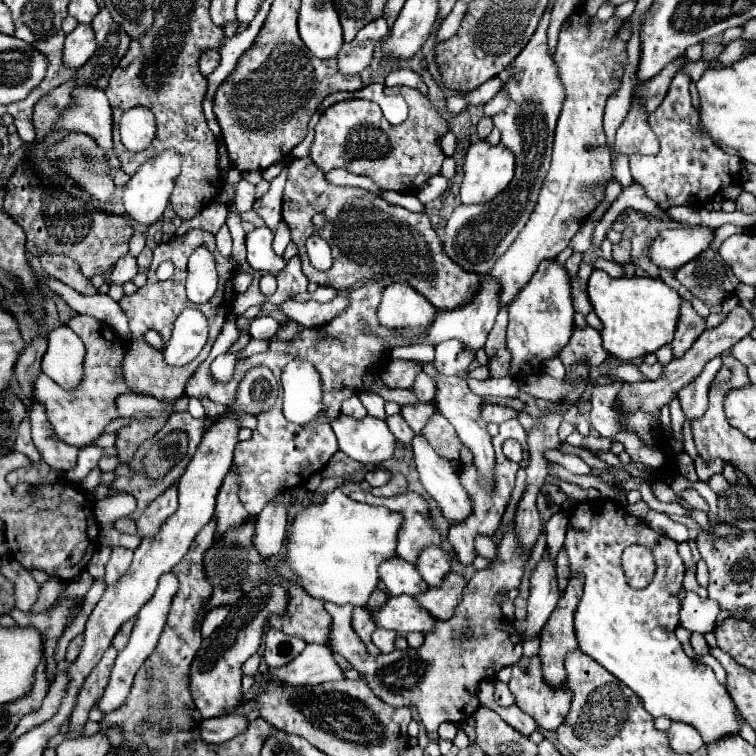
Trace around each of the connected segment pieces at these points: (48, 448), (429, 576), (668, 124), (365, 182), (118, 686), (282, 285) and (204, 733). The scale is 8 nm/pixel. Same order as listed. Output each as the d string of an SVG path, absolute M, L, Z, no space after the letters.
M33 403L29 409L29 419L31 419L31 435L33 435L33 443L37 447L37 451L41 453L43 461L59 471L59 473L67 473L77 465L77 457L79 457L79 447L71 447L67 443L61 443L53 429L49 427L49 421L45 417L45 411L39 403Z
M429 545L421 551L417 563L415 563L419 575L429 583L429 585L439 585L443 581L443 577L449 573L451 569L451 561L449 555L435 545Z
M685 73L675 75L663 103L649 115L651 131L655 131L661 145L659 153L629 155L631 175L635 183L641 185L647 197L655 201L661 209L703 203L725 187L741 181L741 159L717 149L705 135L695 135L695 123L699 123L699 119L691 103L689 83L691 79Z
M335 169L335 171L329 171L325 175L327 181L331 181L333 185L351 185L351 187L361 187L361 189L367 189L369 193L379 193L381 189L377 189L377 185L373 185L369 179L365 177L357 177L357 175L351 175L349 171L345 169Z
M165 573L165 575L159 579L159 587L157 587L157 591L155 591L155 595L153 595L153 597L141 607L141 611L137 613L137 623L135 623L133 633L131 633L131 637L129 637L129 645L127 645L123 651L119 651L117 661L115 661L115 665L113 665L113 669L111 669L109 685L105 687L105 693L103 693L103 697L99 699L99 703L97 703L97 709L99 709L99 711L111 713L111 711L119 709L119 707L125 703L125 699L127 699L127 695L129 695L129 691L131 691L137 669L139 669L139 667L143 665L143 661L153 653L153 649L155 649L155 645L157 645L157 641L159 641L159 635L161 635L163 625L165 625L165 621L167 621L167 613L169 613L171 599L173 599L173 595L177 593L177 585L179 585L179 583L177 583L177 577L175 577L173 573Z
M297 255L287 263L287 269L277 273L277 291L273 295L267 295L267 303L279 305L287 301L293 293L305 293L307 285L309 285L309 279L303 275L301 259Z
M225 715L201 721L201 737L207 743L225 743L247 729L245 715Z

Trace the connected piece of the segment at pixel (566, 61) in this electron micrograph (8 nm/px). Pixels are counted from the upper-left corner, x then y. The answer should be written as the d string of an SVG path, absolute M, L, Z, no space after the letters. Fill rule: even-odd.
M577 9L577 13L571 15L559 31L559 45L553 57L567 97L557 121L551 167L541 187L537 207L513 245L489 271L489 275L501 283L501 305L509 305L513 301L517 291L533 277L543 259L555 259L569 245L581 223L605 195L603 191L585 195L581 187L585 183L597 183L603 177L611 175L611 157L603 133L603 109L607 97L617 91L621 83L623 61L627 61L625 45L629 37L629 19L611 17L607 23L601 23L581 9ZM589 145L593 151L587 149Z

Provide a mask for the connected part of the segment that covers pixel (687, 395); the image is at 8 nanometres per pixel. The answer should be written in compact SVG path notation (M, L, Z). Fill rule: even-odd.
M721 357L711 359L707 363L707 367L703 367L701 375L697 375L687 387L683 387L683 391L679 391L679 401L681 401L681 407L689 421L701 417L703 411L707 409L707 391L709 391L713 377L719 371L719 367L721 367Z

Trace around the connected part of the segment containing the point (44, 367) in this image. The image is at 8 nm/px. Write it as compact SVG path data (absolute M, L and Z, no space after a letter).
M67 325L49 333L49 345L41 361L41 371L65 389L75 389L81 381L85 347L79 335Z

